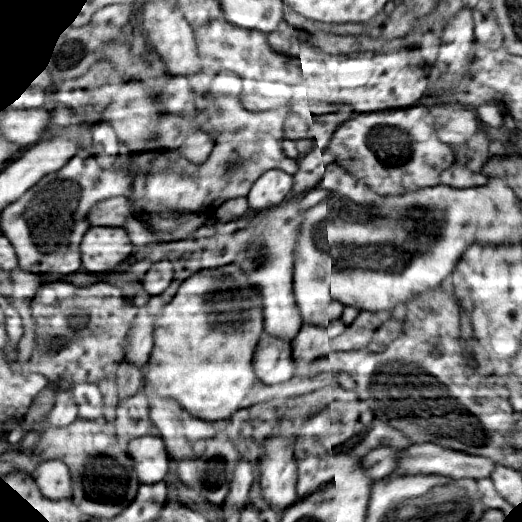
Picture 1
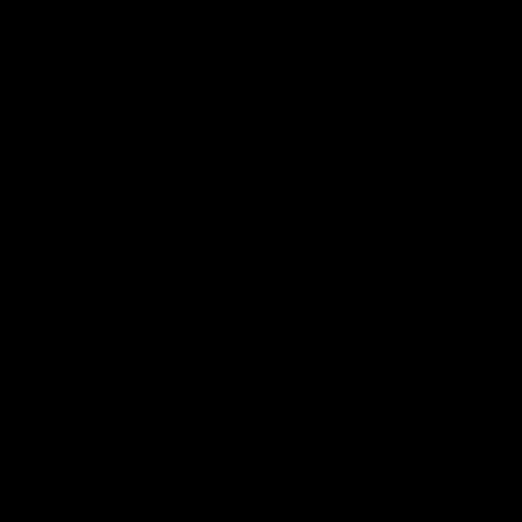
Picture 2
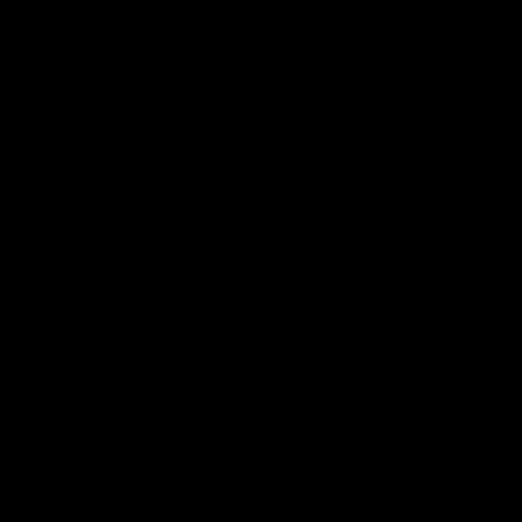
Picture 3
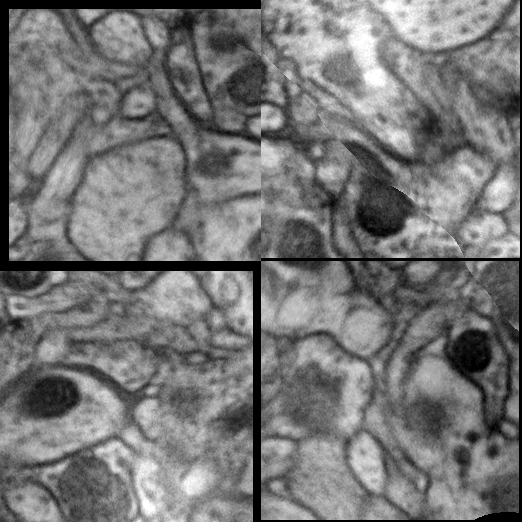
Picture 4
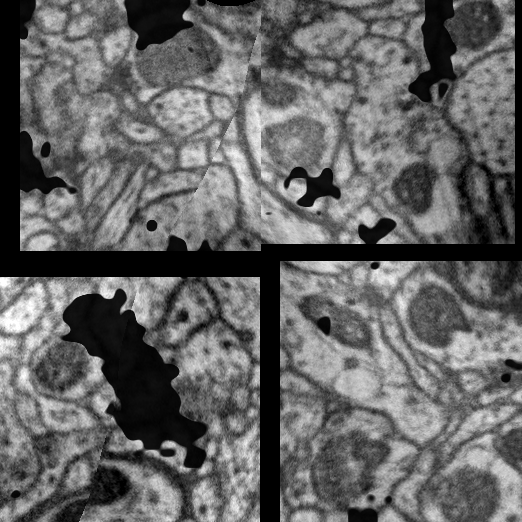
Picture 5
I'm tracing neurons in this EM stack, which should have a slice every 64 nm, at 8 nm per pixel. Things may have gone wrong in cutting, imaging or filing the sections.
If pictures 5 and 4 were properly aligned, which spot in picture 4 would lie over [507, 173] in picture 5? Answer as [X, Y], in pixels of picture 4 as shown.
[442, 51]

